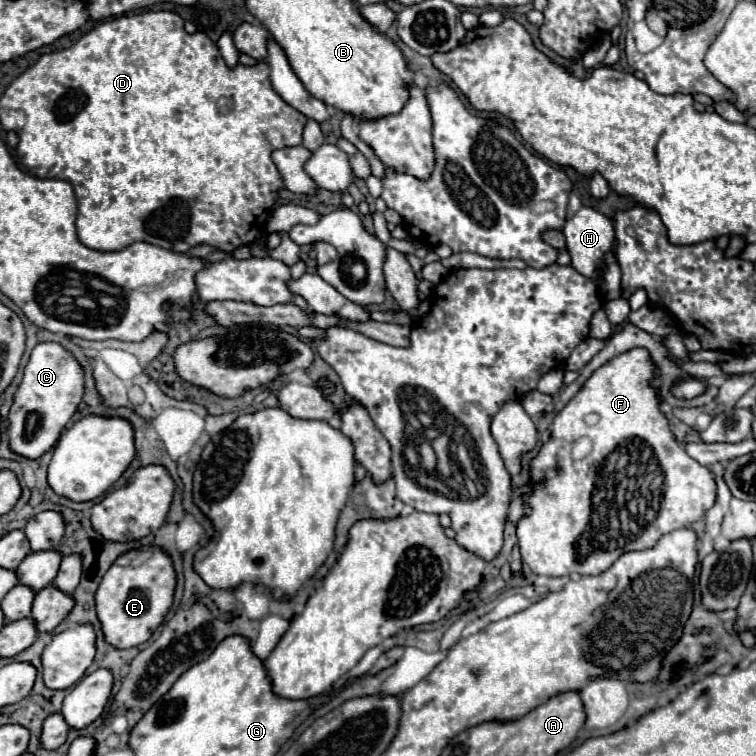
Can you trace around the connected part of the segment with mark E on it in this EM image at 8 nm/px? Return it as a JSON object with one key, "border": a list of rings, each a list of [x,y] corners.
{"border":[[[142,546],[122,554],[104,574],[96,590],[96,610],[104,638],[116,648],[132,648],[146,642],[164,622],[176,588],[174,562],[160,546]]]}

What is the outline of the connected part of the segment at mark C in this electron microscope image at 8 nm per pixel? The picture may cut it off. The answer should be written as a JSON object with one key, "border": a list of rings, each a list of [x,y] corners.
{"border":[[[58,342],[36,344],[24,368],[22,384],[10,408],[10,448],[24,458],[40,458],[60,438],[64,426],[78,410],[84,396],[84,370],[70,350]]]}

